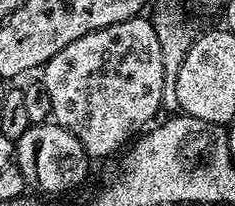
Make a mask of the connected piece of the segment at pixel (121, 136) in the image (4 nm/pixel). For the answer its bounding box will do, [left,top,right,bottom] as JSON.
[41,17,167,158]

